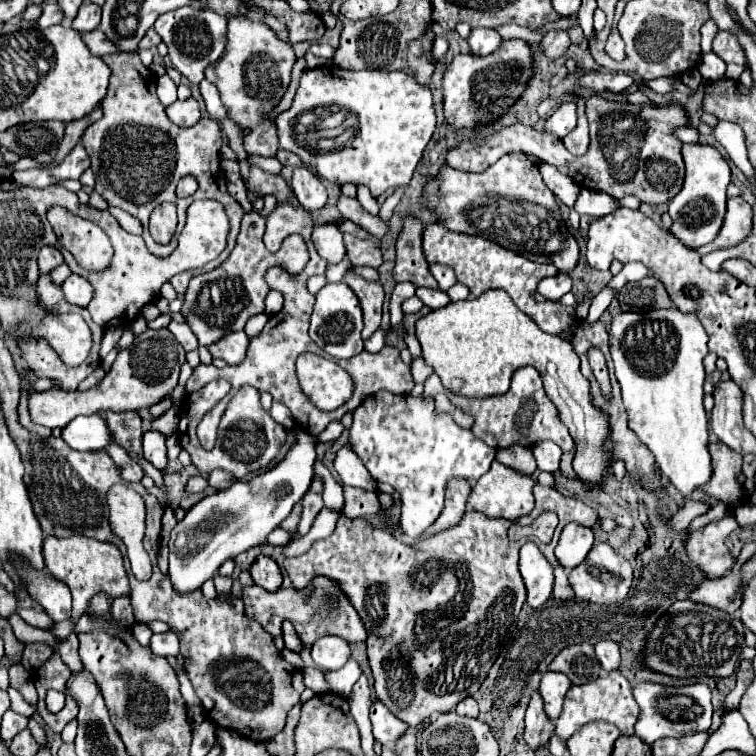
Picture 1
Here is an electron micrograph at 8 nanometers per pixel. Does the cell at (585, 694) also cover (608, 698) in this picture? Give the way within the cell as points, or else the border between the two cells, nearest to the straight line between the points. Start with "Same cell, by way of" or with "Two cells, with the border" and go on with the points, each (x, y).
Same cell, by way of (597, 699)

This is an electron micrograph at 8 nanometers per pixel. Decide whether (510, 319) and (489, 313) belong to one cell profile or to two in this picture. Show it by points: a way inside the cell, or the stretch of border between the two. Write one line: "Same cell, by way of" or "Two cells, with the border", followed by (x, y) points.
Same cell, by way of (499, 310)

